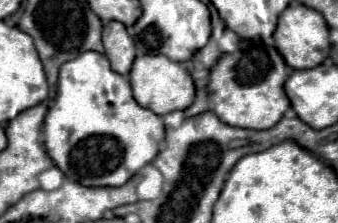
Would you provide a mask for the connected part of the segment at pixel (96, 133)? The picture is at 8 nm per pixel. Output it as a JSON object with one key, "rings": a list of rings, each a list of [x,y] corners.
{"rings":[[[85,51],[73,61],[65,61],[59,69],[59,91],[43,121],[45,149],[53,163],[73,181],[87,187],[121,187],[141,167],[151,163],[159,151],[159,141],[165,137],[163,119],[141,107],[131,93],[127,77],[115,73],[103,53]]]}

